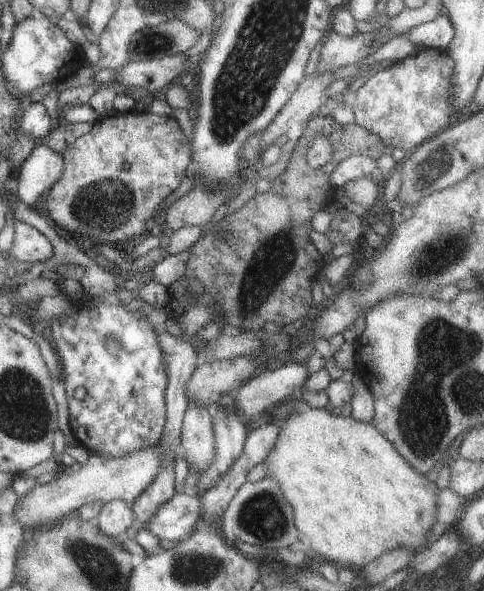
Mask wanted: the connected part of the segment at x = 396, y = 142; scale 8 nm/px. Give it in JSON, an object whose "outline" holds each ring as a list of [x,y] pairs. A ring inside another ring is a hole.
{"outline":[[[420,49],[400,63],[372,75],[358,91],[352,93],[350,103],[356,115],[356,125],[376,133],[382,143],[392,149],[404,149],[408,155],[440,131],[452,125],[452,111],[448,105],[448,87],[452,75],[452,59],[438,49]]]}

